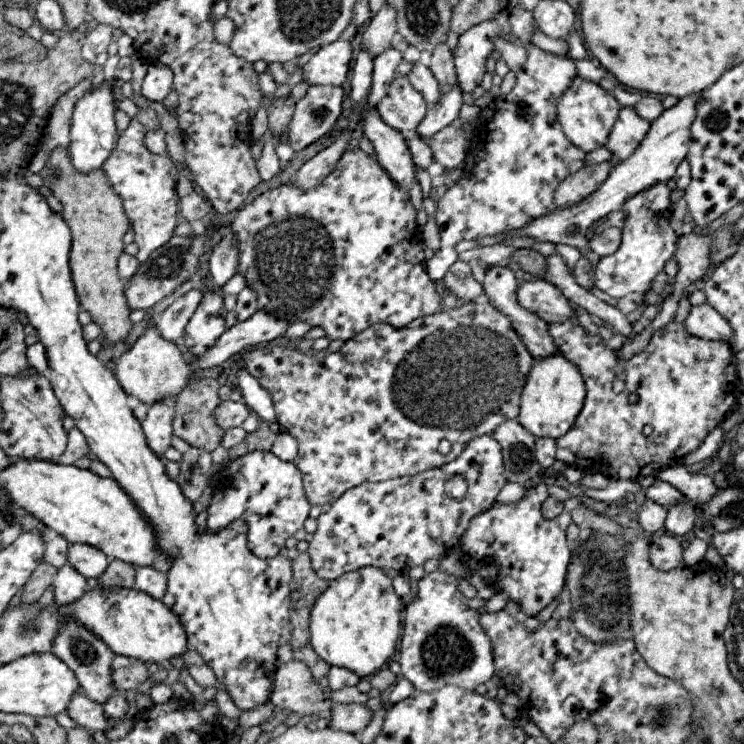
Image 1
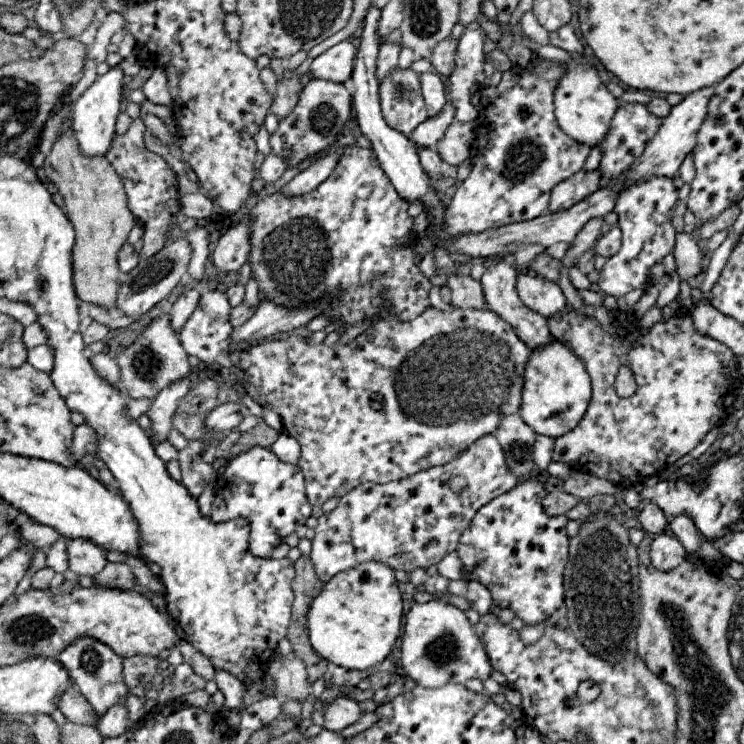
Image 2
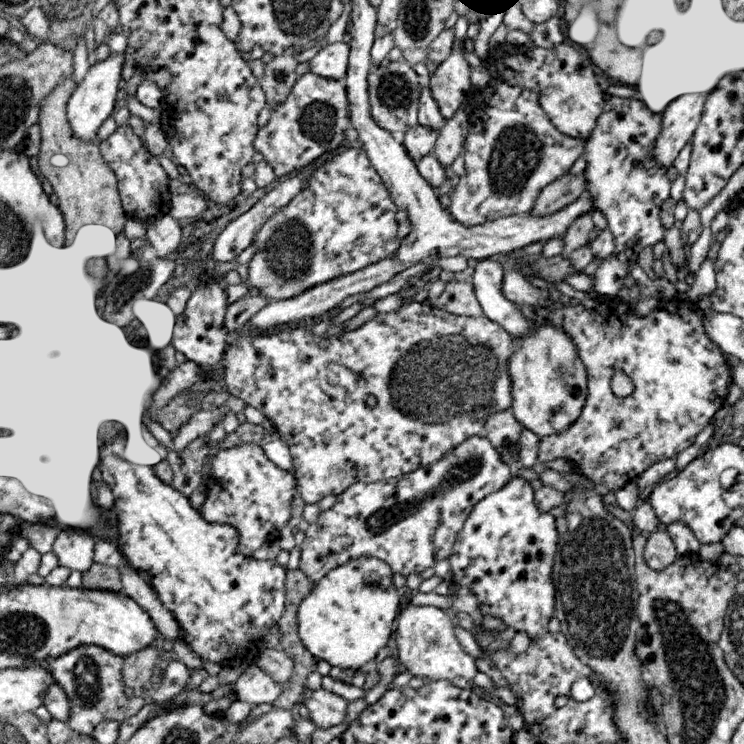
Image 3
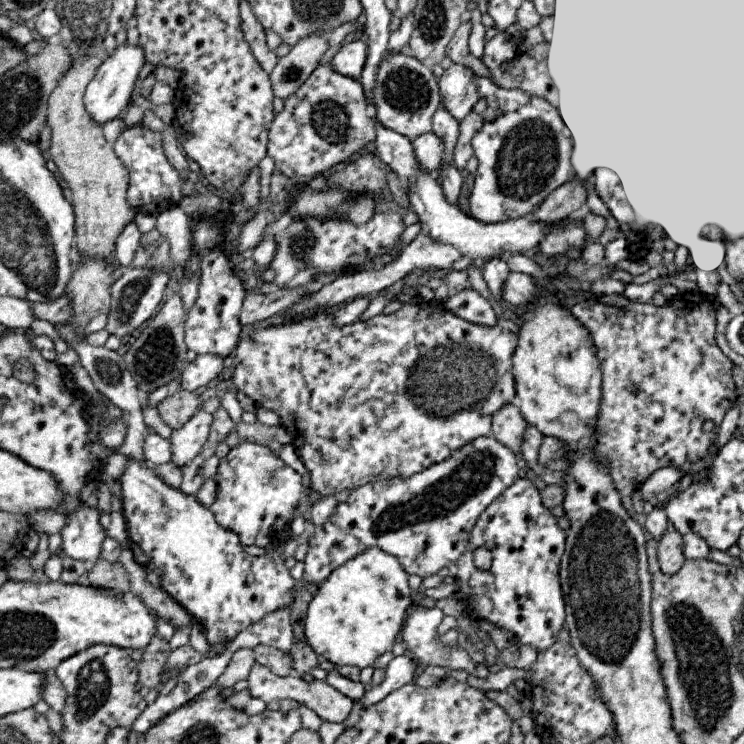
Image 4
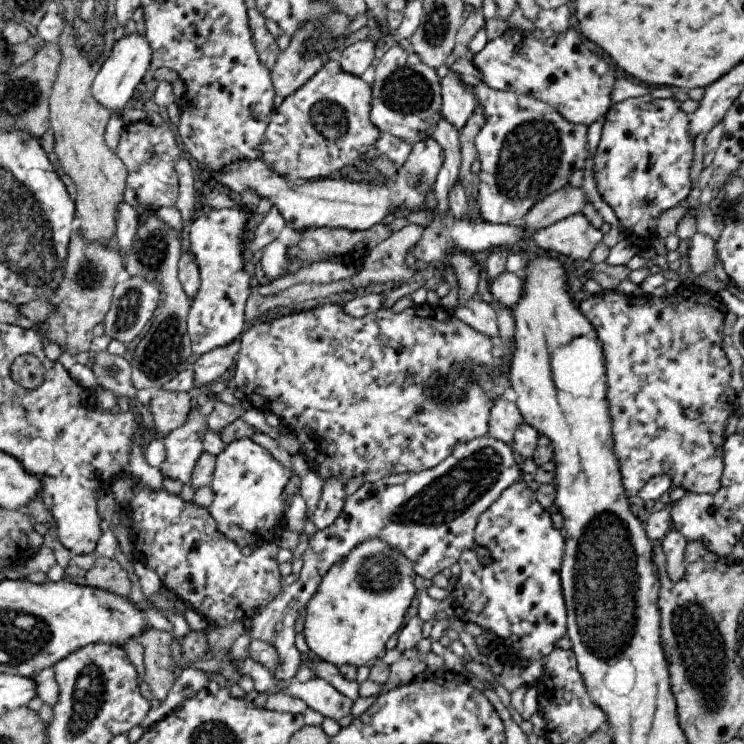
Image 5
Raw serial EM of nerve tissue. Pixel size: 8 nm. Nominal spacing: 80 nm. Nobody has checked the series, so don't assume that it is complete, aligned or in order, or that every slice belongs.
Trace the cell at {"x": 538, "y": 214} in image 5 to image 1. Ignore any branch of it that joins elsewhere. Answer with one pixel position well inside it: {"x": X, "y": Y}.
{"x": 577, "y": 188}

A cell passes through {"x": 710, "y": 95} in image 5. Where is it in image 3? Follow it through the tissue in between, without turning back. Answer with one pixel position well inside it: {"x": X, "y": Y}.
{"x": 679, "y": 119}

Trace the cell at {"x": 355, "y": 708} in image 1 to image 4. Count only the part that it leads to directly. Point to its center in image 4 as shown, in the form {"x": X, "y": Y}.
{"x": 331, "y": 706}

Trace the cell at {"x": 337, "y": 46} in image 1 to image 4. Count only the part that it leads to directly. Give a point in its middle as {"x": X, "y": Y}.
{"x": 351, "y": 61}

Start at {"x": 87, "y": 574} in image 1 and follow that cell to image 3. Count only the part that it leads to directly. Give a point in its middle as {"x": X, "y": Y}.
{"x": 76, "y": 549}

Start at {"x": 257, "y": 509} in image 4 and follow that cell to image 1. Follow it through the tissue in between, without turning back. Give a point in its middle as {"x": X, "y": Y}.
{"x": 269, "y": 493}

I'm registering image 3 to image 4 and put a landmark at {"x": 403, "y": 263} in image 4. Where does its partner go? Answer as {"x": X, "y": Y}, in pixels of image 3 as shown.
{"x": 393, "y": 263}

